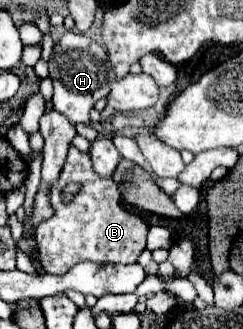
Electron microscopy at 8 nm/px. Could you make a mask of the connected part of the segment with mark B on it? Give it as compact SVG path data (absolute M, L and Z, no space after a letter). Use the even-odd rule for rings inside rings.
M71 145L65 169L61 171L61 181L53 185L51 193L55 213L49 221L43 221L37 227L43 269L51 275L65 275L73 265L85 259L97 263L137 263L137 257L146 249L149 226L137 215L129 213L121 203L123 199L117 185L111 179L97 177L91 167L91 157ZM67 183L79 183L81 189L69 203L63 203L63 187Z

